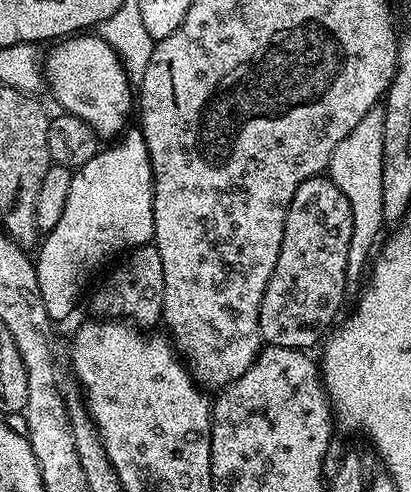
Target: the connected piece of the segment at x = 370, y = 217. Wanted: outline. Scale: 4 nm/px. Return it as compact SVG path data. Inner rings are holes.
M377 107L366 111L362 120L334 151L328 160L327 176L346 195L350 202L350 215L354 219L354 231L350 231L350 251L346 267L345 294L359 294L362 288L360 276L365 276L366 266L381 240L380 232L386 229L382 215L382 131L384 130L384 111ZM373 248L373 249L372 249ZM369 256L369 257L368 257ZM365 264L365 265L364 265Z

